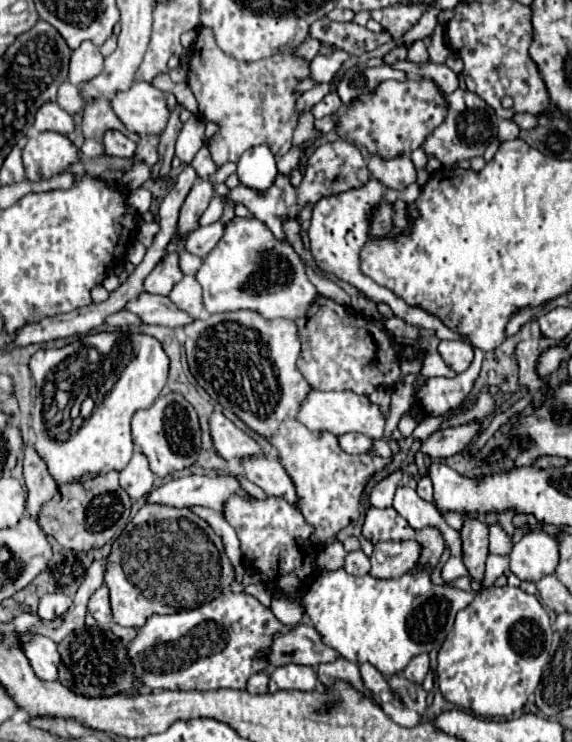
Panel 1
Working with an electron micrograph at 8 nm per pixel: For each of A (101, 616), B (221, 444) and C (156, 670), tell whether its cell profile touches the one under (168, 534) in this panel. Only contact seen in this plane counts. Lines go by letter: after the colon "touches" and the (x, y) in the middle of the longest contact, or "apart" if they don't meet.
A: touches (109, 602)
B: apart
C: touches (184, 609)

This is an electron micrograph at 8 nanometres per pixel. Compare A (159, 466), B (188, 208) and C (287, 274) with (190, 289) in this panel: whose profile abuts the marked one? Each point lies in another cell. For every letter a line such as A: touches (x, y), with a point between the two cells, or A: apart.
A: apart
B: apart
C: touches (200, 291)

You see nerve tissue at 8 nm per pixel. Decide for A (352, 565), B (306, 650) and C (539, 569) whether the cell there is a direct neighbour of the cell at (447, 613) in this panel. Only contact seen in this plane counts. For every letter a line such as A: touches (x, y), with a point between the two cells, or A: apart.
A: touches (354, 574)
B: touches (320, 637)
C: apart

